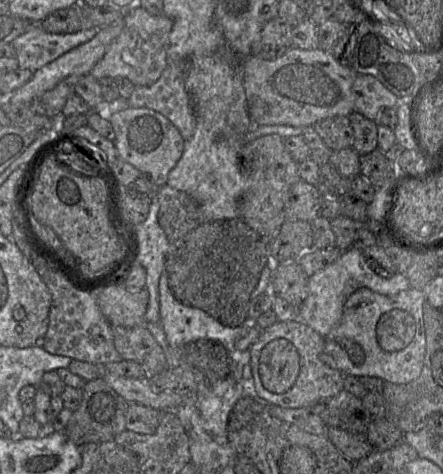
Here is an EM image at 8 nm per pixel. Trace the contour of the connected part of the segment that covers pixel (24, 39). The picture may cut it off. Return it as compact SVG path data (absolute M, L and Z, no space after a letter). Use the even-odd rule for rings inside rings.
M34 24L11 44L16 50L19 68L36 71L68 51L91 40L99 31L92 27L69 34L55 34Z

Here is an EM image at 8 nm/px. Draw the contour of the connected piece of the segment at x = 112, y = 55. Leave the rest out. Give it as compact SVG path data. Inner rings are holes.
M136 4L124 10L123 18L124 27L121 33L90 71L90 75L98 80L126 78L135 86L149 86L158 80L167 66L167 50L173 21L165 15L153 15Z

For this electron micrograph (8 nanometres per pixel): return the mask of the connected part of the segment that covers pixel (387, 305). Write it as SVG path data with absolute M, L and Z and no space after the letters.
M362 288L352 293L344 303L343 313L339 323L325 337L325 347L323 354L329 354L334 359L334 369L339 370L343 375L352 375L357 378L364 376L376 377L386 383L407 384L416 380L423 369L426 354L426 331L423 320L423 306L426 303L422 289L408 288L396 295L381 295L368 288Z

